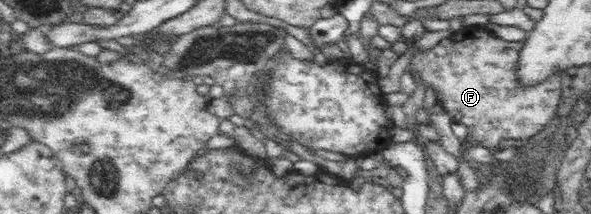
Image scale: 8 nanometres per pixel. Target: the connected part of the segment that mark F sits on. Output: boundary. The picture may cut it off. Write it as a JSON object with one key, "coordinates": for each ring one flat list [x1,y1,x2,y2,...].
{"coordinates":[[456,31,451,39,443,39,439,47,417,51,411,59,411,67,417,67,421,79,441,95,441,108,457,123,467,125,472,138,492,152,497,151,497,143,501,139,529,139,541,132,560,104,563,73,555,73,548,80,535,85,520,85,520,81,517,81,517,53,521,49,521,42,504,41,496,36,465,39,463,31]]}

